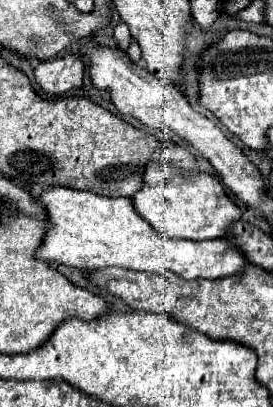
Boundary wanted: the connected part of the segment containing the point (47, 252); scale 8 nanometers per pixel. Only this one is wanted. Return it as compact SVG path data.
M29 185L33 199L45 209L49 229L35 251L35 257L47 263L63 263L77 269L103 269L103 267L121 267L121 269L135 269L135 271L149 271L149 273L165 273L171 271L183 279L221 279L233 273L243 271L247 265L245 257L241 255L235 245L227 243L227 239L213 239L213 241L183 241L183 239L169 239L159 235L147 221L133 211L133 203L129 197L123 201L117 197L101 197L89 191L75 191L71 187L43 187L37 189Z

